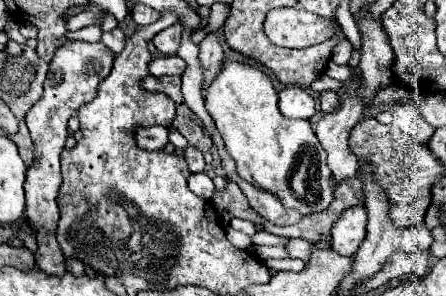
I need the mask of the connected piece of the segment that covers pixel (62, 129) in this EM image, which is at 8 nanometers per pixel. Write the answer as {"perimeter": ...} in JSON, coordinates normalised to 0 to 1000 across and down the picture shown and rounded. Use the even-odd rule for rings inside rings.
{"perimeter":[[[152,142],[112,209],[112,243],[99,277],[99,324],[63,372],[58,426],[67,439],[76,480],[76,547],[58,581],[54,649],[58,672],[56,723],[65,753],[76,764],[85,845],[81,845],[81,899],[108,926],[139,932],[148,919],[143,858],[126,818],[126,770],[135,736],[128,689],[130,635],[139,622],[135,595],[135,520],[143,507],[143,480],[152,466],[152,405],[175,378],[179,358],[211,338],[215,297],[224,270],[242,257],[251,236],[251,169],[229,142],[197,149],[197,142]]]}

